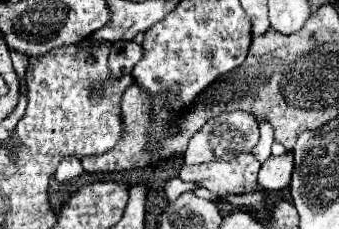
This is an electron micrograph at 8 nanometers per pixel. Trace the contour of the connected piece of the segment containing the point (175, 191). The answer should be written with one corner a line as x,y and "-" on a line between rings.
174,177
165,183
164,190
165,193
167,193
167,199
169,199
169,201
175,201
181,193
193,191
195,187
197,187
195,183
183,183
179,177

